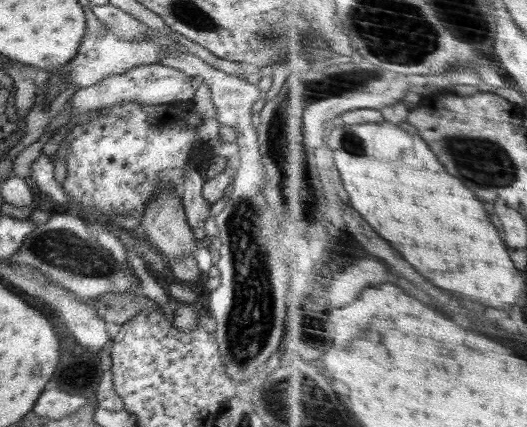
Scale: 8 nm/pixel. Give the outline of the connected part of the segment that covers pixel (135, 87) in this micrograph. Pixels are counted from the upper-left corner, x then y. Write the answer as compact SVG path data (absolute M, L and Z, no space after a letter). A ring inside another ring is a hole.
M145 64L137 66L123 74L110 75L97 84L77 90L68 101L72 118L88 110L100 110L114 104L136 102L142 105L160 105L174 101L192 101L196 90L192 86L192 78L175 68L163 64Z

